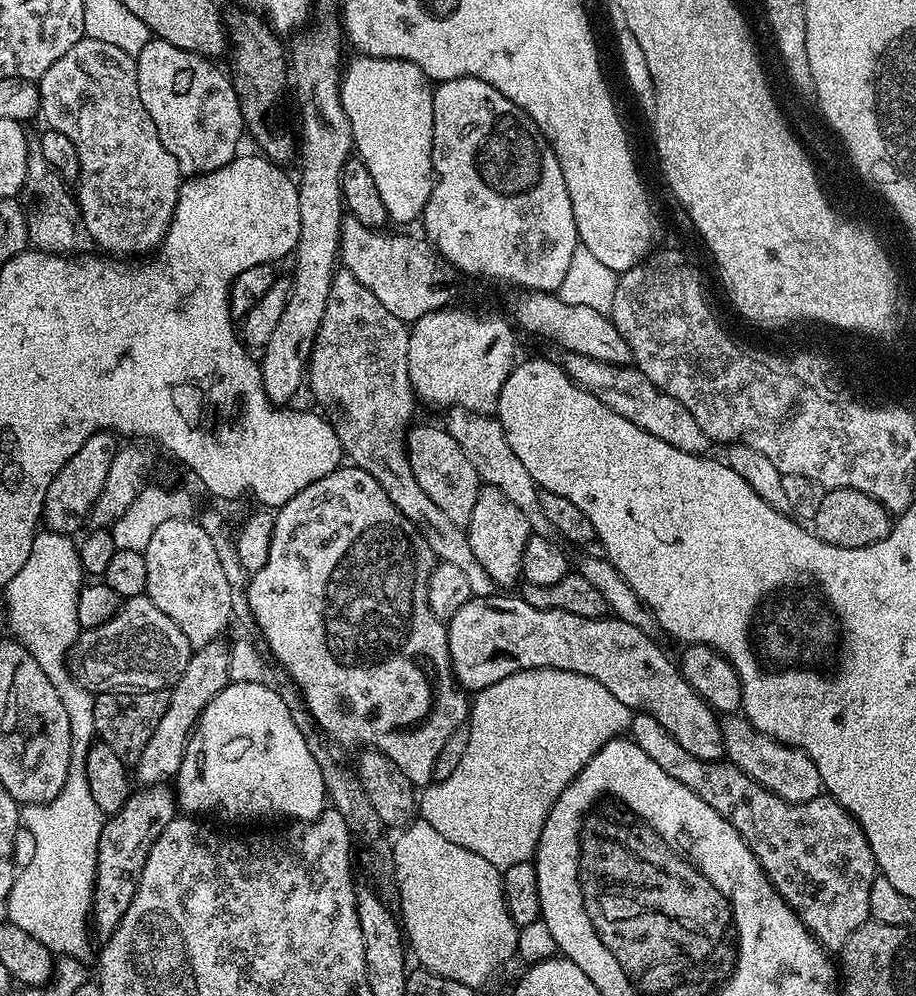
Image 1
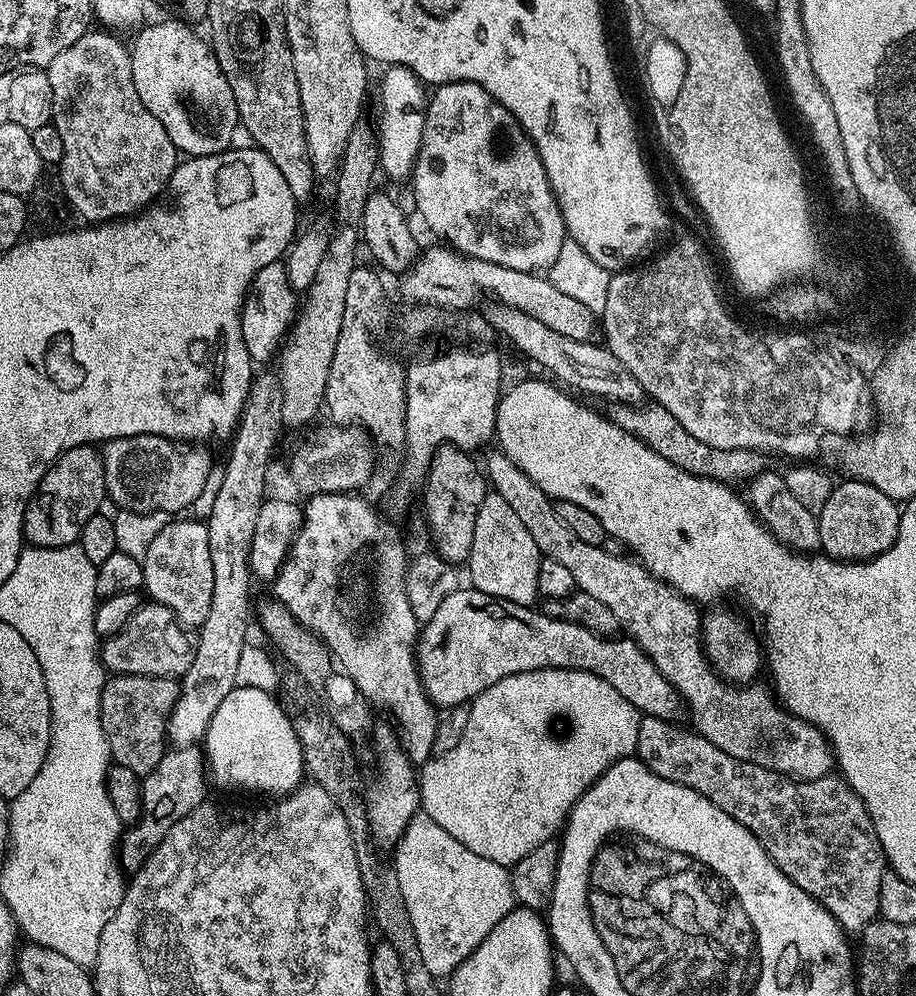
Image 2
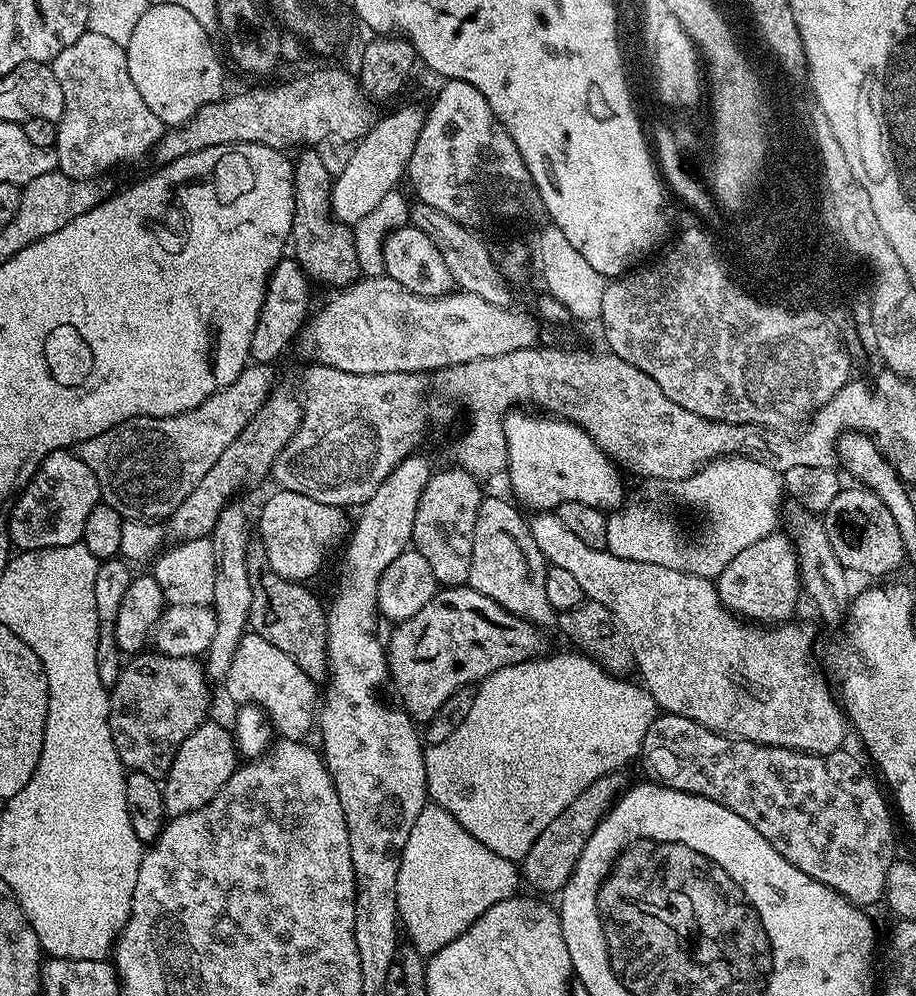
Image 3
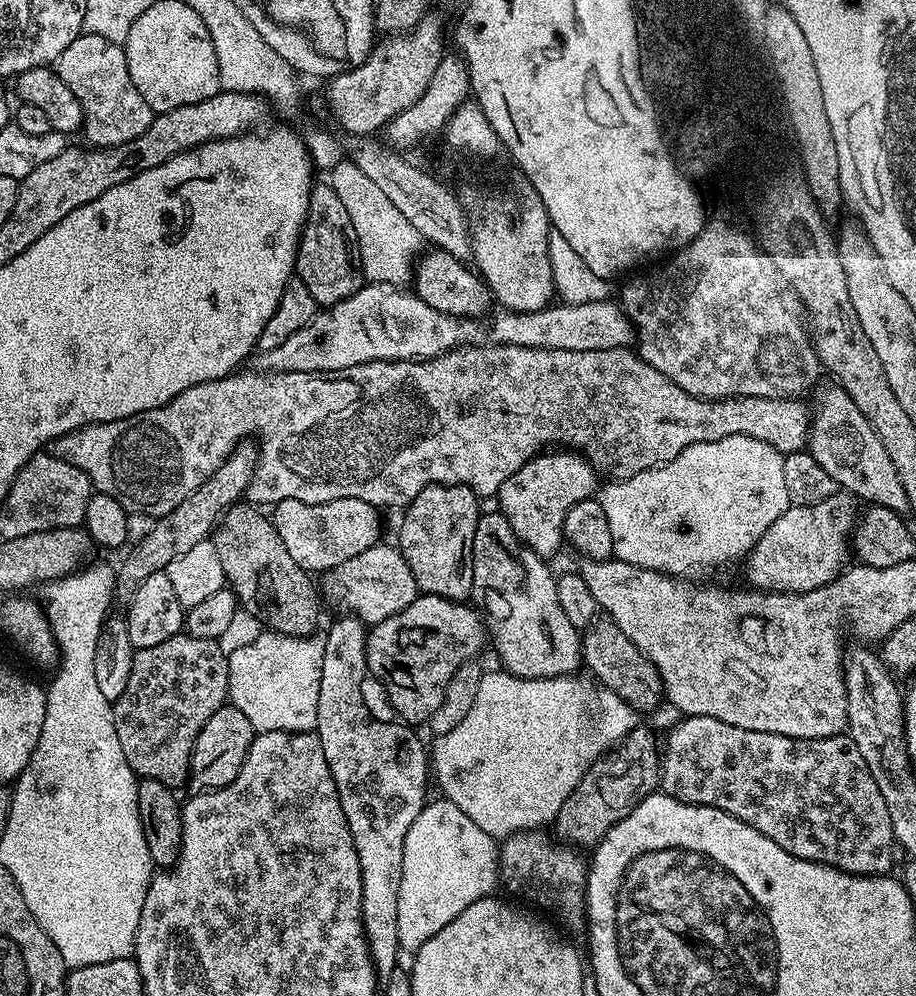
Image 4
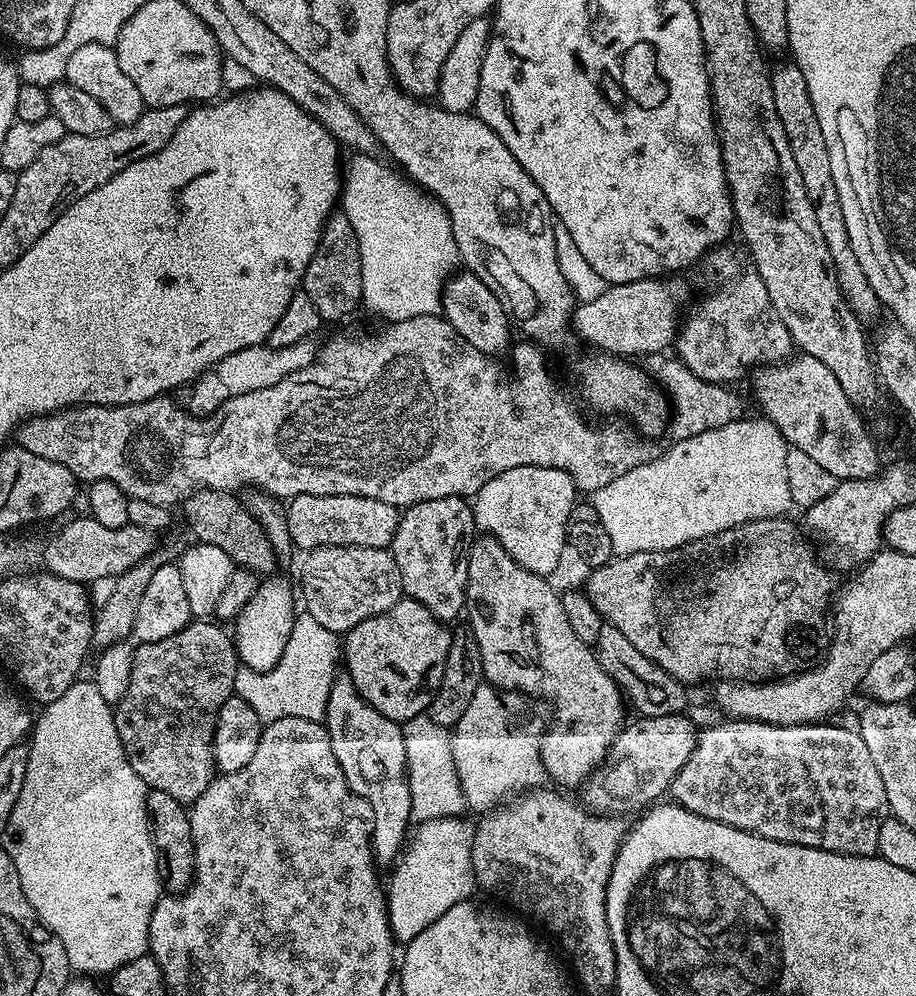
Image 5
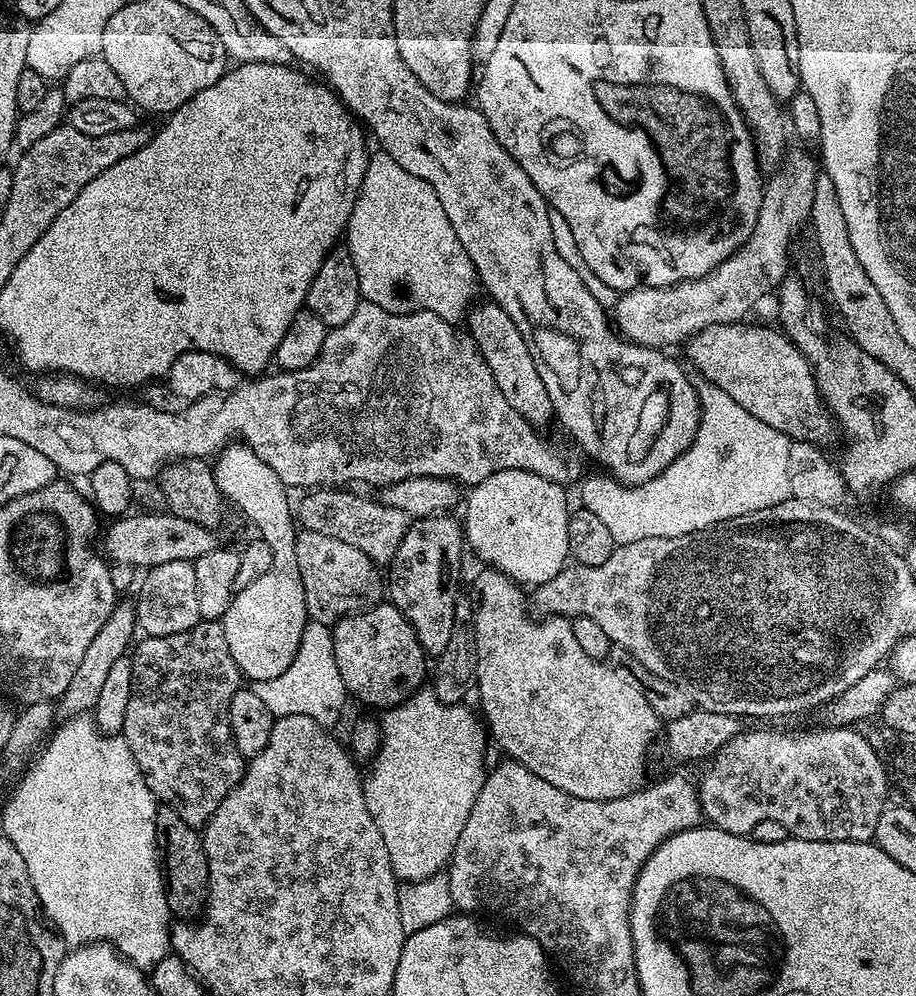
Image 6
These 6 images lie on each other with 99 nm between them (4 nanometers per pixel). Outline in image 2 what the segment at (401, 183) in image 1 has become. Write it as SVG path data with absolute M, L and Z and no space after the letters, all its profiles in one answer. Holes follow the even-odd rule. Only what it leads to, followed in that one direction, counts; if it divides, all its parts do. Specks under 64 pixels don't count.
M392 66L385 72L388 73L380 80L380 113L374 119L374 131L380 146L378 168L392 180L407 181L412 175L422 142L426 88L408 68Z

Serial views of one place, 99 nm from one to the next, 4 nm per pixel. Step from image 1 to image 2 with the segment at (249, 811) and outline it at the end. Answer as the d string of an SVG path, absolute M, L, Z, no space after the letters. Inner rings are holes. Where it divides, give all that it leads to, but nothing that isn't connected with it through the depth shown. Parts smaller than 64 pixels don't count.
M229 702L214 710L214 718L206 730L202 741L202 751L206 757L206 768L211 779L224 788L245 788L248 792L295 792L306 776L302 746L298 734L294 734L292 720L285 705L280 704L235 704Z

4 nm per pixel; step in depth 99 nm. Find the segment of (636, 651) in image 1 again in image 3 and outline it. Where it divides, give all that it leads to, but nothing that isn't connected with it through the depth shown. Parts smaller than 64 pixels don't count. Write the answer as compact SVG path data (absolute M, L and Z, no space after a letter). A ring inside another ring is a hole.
M467 586L441 587L436 597L426 602L414 618L401 620L393 628L396 629L392 637L386 640L390 684L400 691L399 703L416 722L432 720L434 714L438 714L438 706L442 706L442 702L446 702L446 698L450 698L450 694L459 688L475 686L494 674L494 670L507 664L535 660L545 651L545 633L541 629L528 620L510 614L486 594L478 594L478 590Z

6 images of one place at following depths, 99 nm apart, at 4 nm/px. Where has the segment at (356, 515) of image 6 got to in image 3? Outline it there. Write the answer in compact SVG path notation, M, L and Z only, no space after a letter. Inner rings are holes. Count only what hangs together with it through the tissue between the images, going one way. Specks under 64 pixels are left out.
M276 490L260 508L260 540L270 566L282 578L297 582L308 579L320 568L331 544L345 539L350 532L350 516L332 504L314 502L306 494Z

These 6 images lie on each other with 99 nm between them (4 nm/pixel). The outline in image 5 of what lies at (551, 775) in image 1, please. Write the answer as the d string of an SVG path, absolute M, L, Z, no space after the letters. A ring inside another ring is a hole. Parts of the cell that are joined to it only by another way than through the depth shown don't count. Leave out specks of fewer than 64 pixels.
M483 683L474 690L470 703L462 718L458 718L456 727L451 729L452 758L454 770L458 774L458 782L462 786L465 805L473 808L476 814L487 814L499 808L509 798L517 794L533 791L548 780L548 771L540 757L540 737L542 724L536 720L528 720L528 716L512 700L507 700L505 693L490 683Z

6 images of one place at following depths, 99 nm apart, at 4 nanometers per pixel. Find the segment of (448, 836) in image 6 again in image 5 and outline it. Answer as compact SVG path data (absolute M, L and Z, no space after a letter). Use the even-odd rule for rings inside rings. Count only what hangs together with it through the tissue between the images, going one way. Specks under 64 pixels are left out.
M425 714L403 721L404 741L406 742L406 766L408 785L412 803L412 820L423 822L447 816L459 816L466 805L458 774L454 770L452 758L452 737L449 729L438 726Z

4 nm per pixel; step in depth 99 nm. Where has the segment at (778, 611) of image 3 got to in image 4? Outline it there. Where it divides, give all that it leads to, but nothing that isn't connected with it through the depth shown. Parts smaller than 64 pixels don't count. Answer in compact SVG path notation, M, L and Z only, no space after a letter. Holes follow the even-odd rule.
M837 494L826 498L826 502L810 506L789 506L747 553L743 564L744 572L752 583L749 585L762 592L794 593L825 588L849 563L848 556L850 560L852 552L846 541L858 516L855 506L853 497L848 494Z

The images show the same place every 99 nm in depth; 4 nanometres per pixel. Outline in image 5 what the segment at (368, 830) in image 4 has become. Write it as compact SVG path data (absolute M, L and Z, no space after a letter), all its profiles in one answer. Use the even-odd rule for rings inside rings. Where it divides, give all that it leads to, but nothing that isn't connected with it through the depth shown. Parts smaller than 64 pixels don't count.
M346 674L337 675L330 686L323 723L330 734L330 746L334 746L334 758L338 758L352 793L370 809L372 854L377 865L395 865L405 847L412 820L403 727L365 702Z

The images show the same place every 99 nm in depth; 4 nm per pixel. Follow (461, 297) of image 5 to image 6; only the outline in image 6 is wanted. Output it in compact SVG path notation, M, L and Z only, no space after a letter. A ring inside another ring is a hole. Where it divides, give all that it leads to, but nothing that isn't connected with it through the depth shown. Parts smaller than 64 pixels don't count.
M494 302L488 304L473 303L466 313L466 331L478 346L482 358L486 358L486 366L490 366L490 374L494 374L494 383L502 390L502 398L526 418L529 426L544 430L548 423L553 423L554 413L550 394L546 394L546 386L538 374L538 366L534 366L534 354L530 354L530 346L526 346L526 338L522 338L522 330L514 326L510 314L502 310Z

